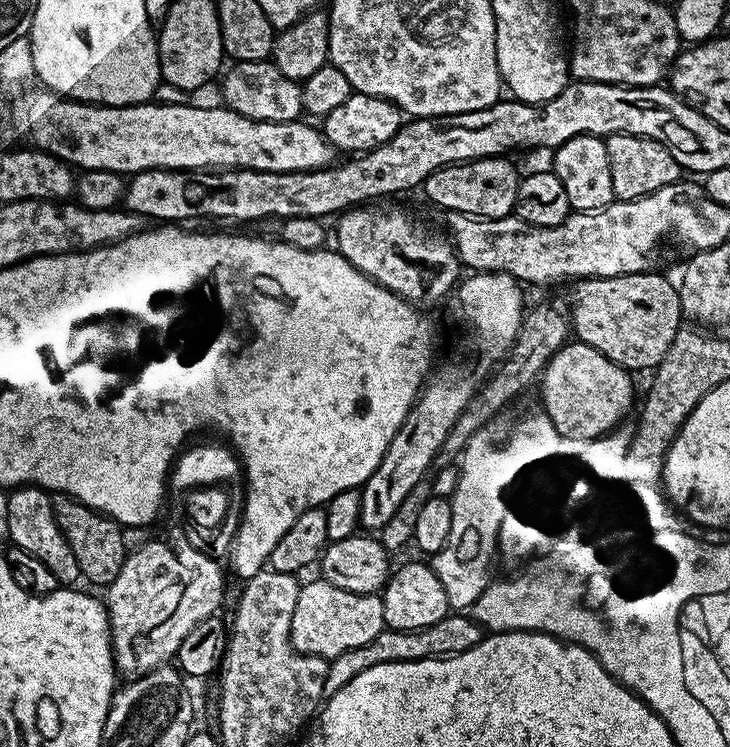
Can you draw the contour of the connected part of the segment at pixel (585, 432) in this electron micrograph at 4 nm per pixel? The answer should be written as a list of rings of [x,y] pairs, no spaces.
[[[565,343],[564,347],[559,348],[548,359],[547,364],[544,365],[543,373],[539,377],[538,388],[541,388],[544,398],[542,411],[544,415],[550,418],[550,422],[554,422],[558,434],[565,441],[581,440],[581,442],[587,442],[596,440],[617,427],[627,417],[624,415],[631,410],[632,403],[636,400],[636,388],[632,385],[632,376],[633,373],[629,369],[610,362],[610,358],[606,358],[588,344]]]

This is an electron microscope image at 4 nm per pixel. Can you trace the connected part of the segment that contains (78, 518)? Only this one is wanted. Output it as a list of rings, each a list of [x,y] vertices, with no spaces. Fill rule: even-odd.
[[[56,494],[52,496],[54,518],[66,538],[70,542],[70,550],[74,550],[74,558],[78,558],[81,577],[92,584],[107,586],[118,578],[118,570],[122,570],[124,559],[129,549],[123,545],[123,527],[111,516],[95,512],[90,506],[72,499],[70,496]]]

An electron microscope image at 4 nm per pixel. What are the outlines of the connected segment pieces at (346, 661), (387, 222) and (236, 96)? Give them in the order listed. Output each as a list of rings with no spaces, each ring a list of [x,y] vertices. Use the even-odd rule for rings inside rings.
[[[449,614],[443,616],[434,626],[426,626],[417,632],[403,632],[397,628],[385,627],[378,638],[370,638],[366,646],[358,646],[354,650],[346,650],[328,661],[326,670],[325,697],[338,694],[346,682],[358,678],[362,670],[370,670],[370,666],[382,666],[386,662],[414,662],[415,660],[434,660],[446,656],[457,656],[474,646],[478,646],[486,635],[476,620],[468,614]]]
[[[357,206],[339,213],[335,251],[402,299],[417,306],[438,303],[457,287],[462,276],[460,258],[451,240],[443,231],[427,228],[400,208],[380,207],[384,206]]]
[[[271,59],[242,60],[231,66],[233,68],[228,73],[223,73],[224,85],[220,88],[224,95],[223,107],[262,122],[290,122],[301,119],[304,112],[302,87],[297,81],[286,78],[286,74],[282,74]]]

